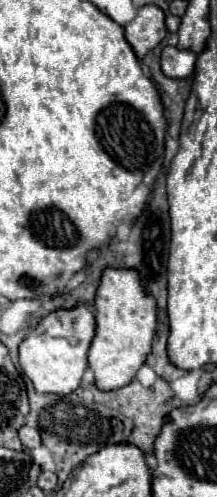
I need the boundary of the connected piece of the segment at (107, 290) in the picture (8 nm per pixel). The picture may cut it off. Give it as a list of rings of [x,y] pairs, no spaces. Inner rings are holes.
[[[107,266],[95,294],[95,338],[89,348],[89,366],[101,390],[115,390],[129,384],[145,362],[155,336],[157,302],[145,290],[141,274],[133,268]]]

